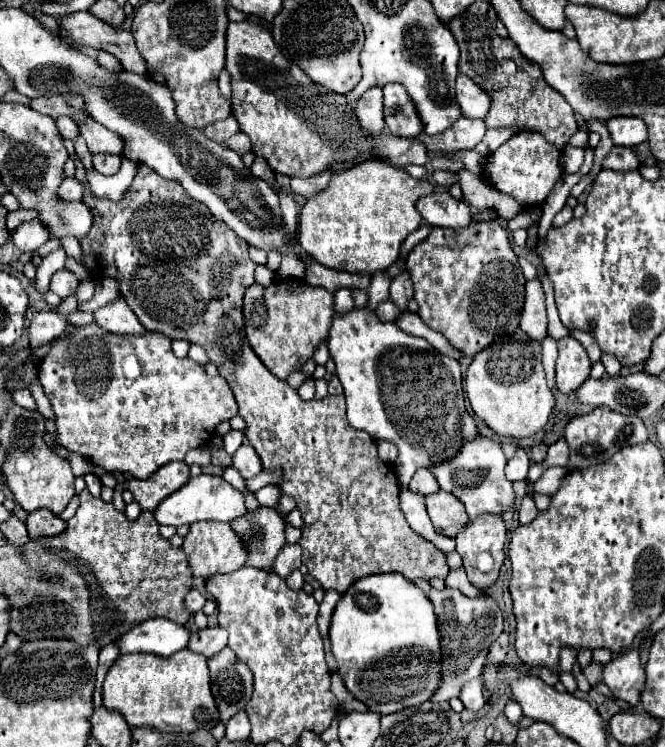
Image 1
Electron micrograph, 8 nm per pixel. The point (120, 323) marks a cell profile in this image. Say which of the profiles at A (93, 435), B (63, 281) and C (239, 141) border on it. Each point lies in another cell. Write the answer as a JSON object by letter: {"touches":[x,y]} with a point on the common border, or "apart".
{"A":{"touches":[117,334]},"B":"apart","C":"apart"}

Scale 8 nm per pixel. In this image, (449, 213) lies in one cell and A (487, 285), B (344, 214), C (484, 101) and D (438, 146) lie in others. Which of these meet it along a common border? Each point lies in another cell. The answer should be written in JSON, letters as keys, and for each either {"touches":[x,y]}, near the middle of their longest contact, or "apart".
{"A":{"touches":[453,228]},"B":{"touches":[416,207]},"C":"apart","D":"apart"}

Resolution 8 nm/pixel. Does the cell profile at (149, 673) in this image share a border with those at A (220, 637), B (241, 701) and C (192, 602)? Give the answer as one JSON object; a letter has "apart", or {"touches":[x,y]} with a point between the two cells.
{"A":{"touches":[197,652]},"B":{"touches":[212,691]},"C":"apart"}

